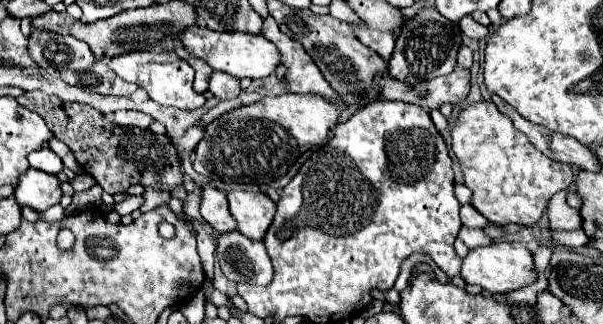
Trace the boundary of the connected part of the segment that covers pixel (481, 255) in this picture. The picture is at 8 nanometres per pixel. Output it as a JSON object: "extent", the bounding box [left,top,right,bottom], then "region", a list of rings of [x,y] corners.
{"extent":[461,241,537,293],"region":[[[519,241],[493,243],[493,245],[487,245],[487,247],[471,249],[467,253],[467,257],[463,259],[461,275],[467,283],[479,285],[489,293],[509,293],[509,291],[521,289],[525,285],[531,285],[537,279],[537,271],[533,267],[533,255]]]}

